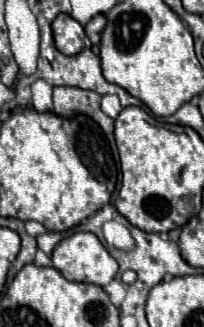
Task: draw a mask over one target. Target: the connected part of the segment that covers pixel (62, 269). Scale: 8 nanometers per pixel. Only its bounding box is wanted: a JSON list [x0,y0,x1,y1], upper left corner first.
[52,232,118,286]

